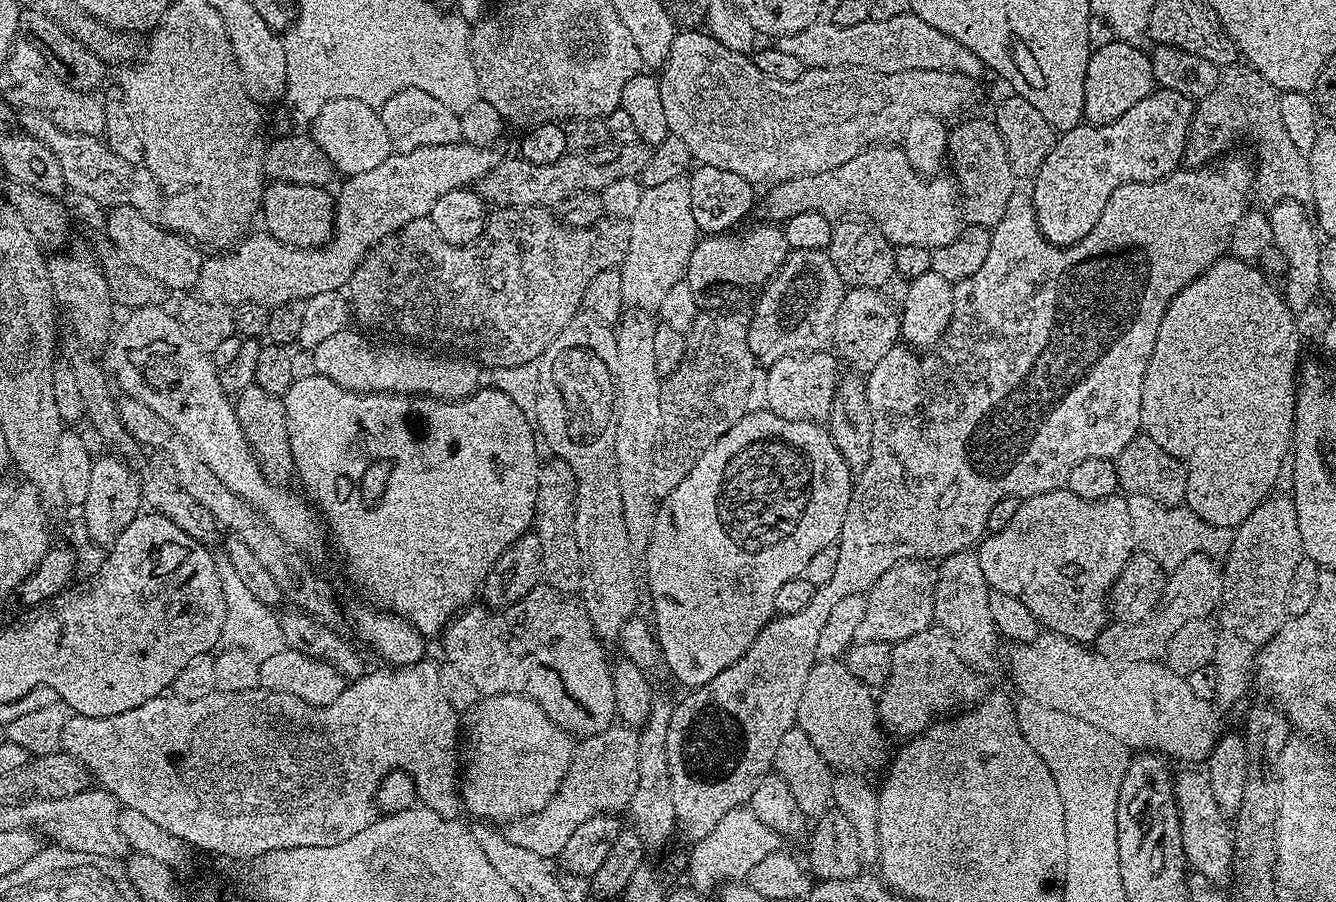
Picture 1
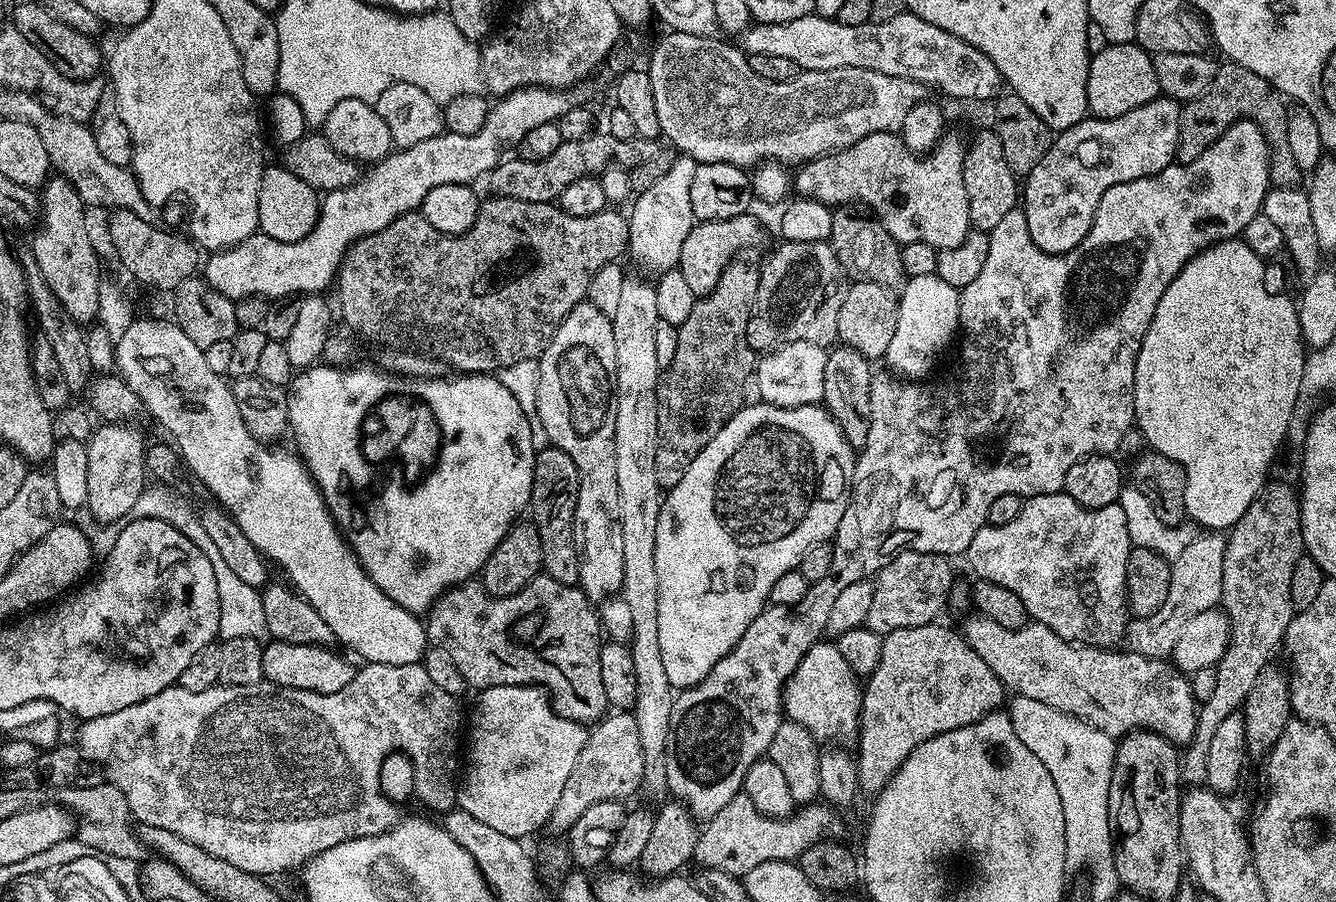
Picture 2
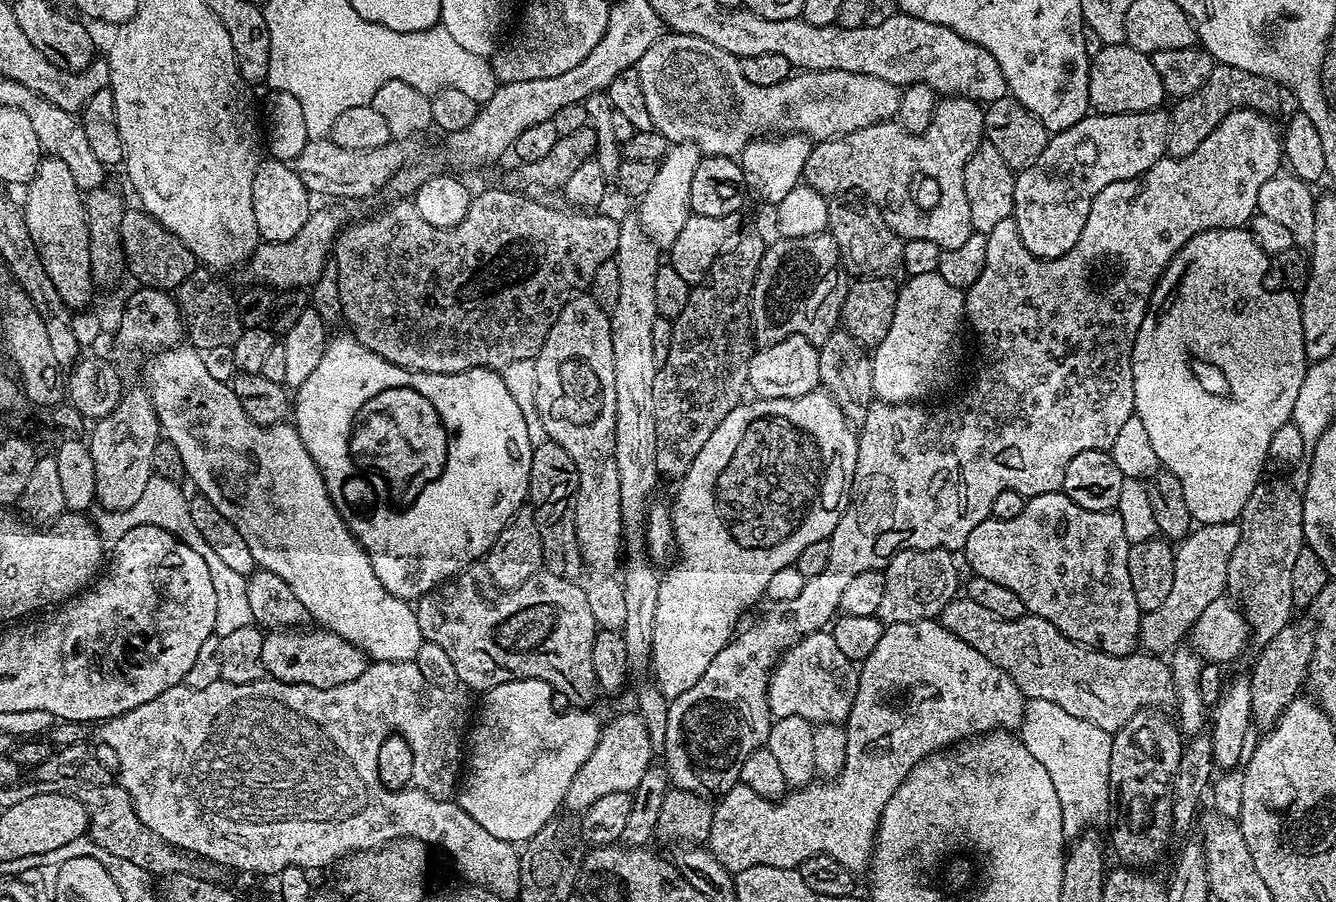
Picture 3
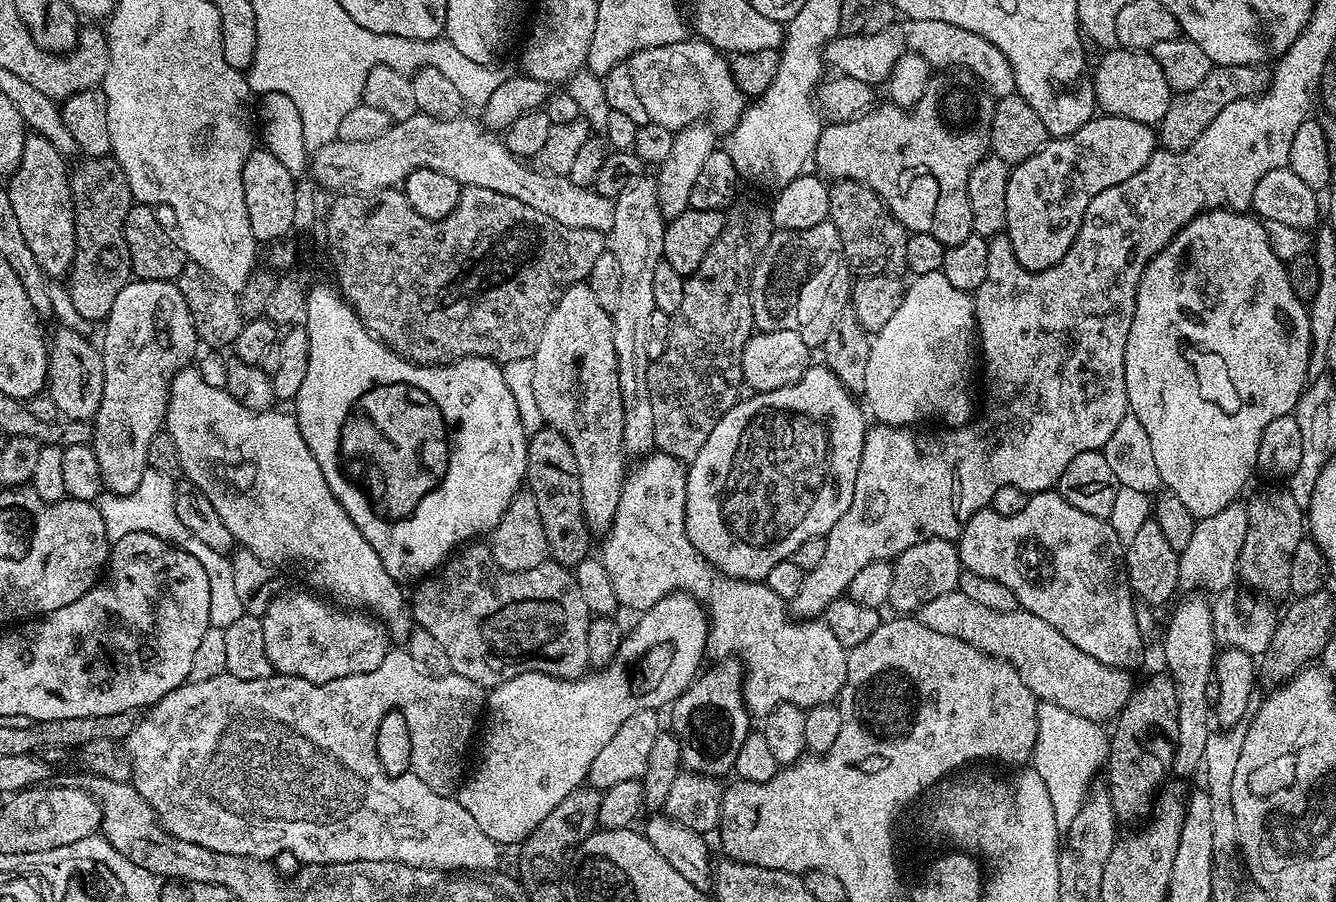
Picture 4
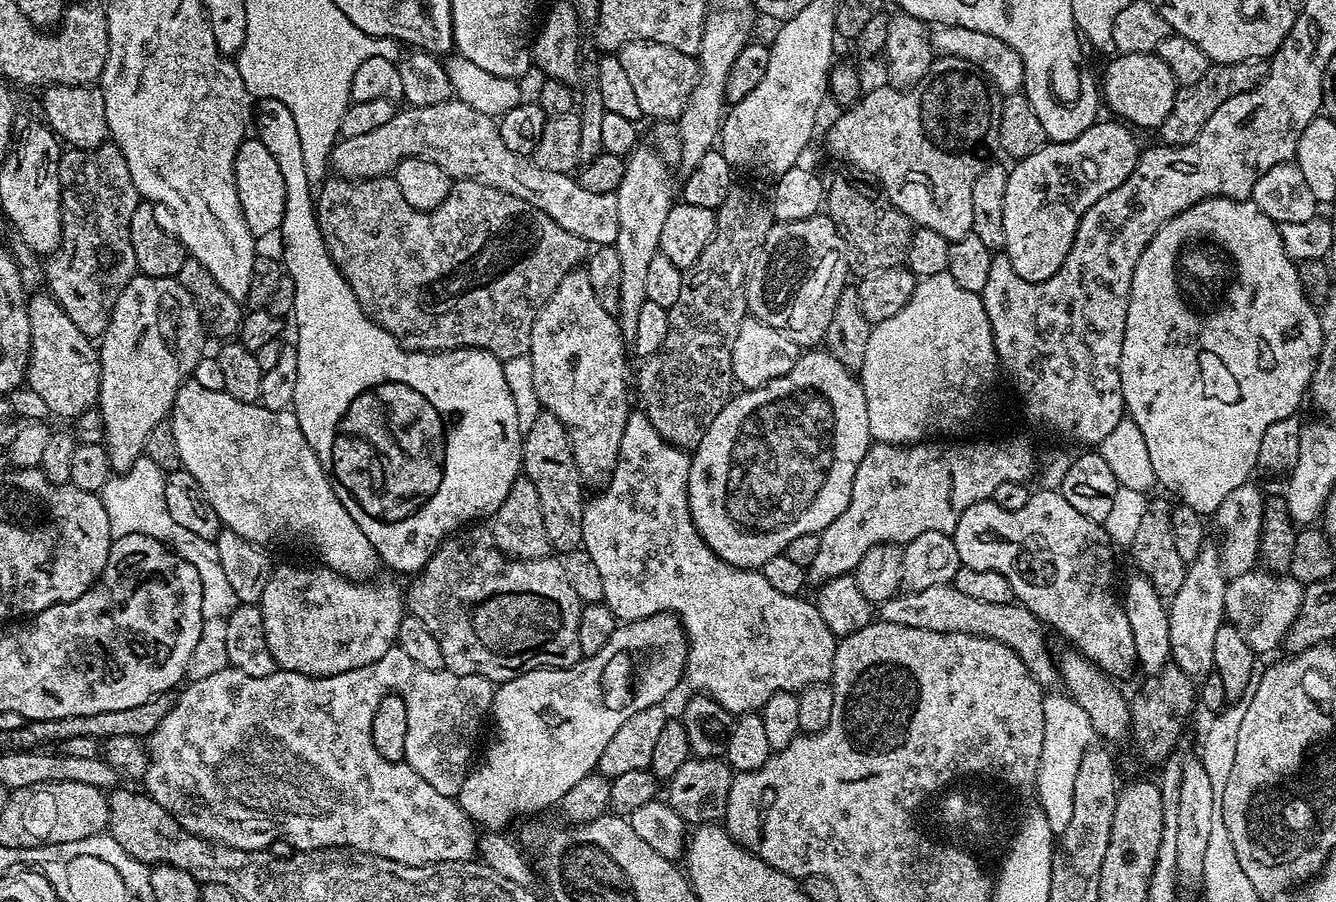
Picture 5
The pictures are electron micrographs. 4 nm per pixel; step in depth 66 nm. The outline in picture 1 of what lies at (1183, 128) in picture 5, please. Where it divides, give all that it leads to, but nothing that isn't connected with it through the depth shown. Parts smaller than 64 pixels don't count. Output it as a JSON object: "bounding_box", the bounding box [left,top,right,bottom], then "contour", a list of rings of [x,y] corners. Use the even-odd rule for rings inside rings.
{"bounding_box":[1183,67,1312,202],"contour":[[[1225,67],[1221,71],[1220,80],[1214,86],[1214,90],[1210,90],[1210,94],[1199,97],[1192,113],[1192,120],[1188,123],[1183,163],[1190,168],[1203,168],[1211,165],[1213,161],[1223,157],[1231,149],[1228,147],[1235,142],[1236,136],[1249,136],[1253,146],[1256,147],[1256,156],[1254,155],[1255,191],[1260,191],[1268,202],[1285,198],[1301,202],[1307,201],[1312,195],[1311,168],[1308,165],[1306,153],[1298,150],[1298,146],[1294,146],[1294,142],[1290,142],[1290,137],[1286,134],[1286,125],[1282,123],[1282,113],[1278,110],[1280,101],[1278,90],[1257,68],[1240,67]]]}

